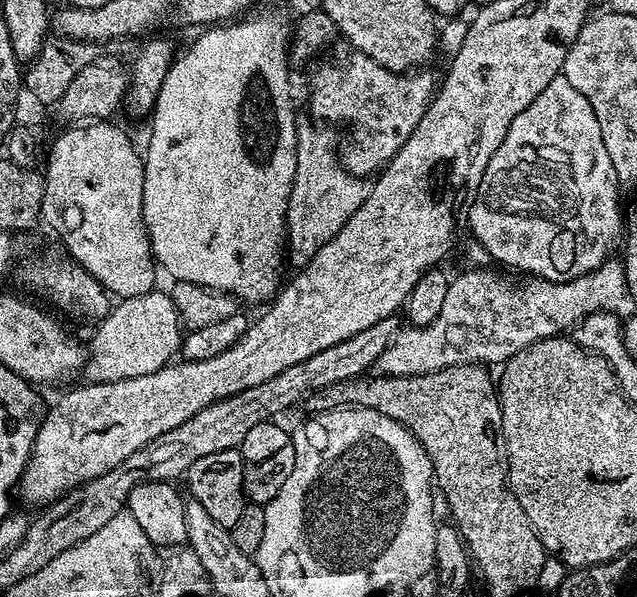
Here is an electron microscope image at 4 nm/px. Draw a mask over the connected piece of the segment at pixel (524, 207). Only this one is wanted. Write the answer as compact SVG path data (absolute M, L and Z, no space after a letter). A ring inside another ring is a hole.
M557 75L517 118L509 126L509 134L505 134L505 142L497 146L493 158L489 158L489 166L485 166L485 174L481 178L481 186L475 192L475 199L470 201L465 212L465 220L471 223L471 232L474 239L484 248L488 257L499 264L508 264L511 268L517 268L519 273L526 274L531 278L548 280L549 282L565 282L566 280L576 280L578 276L589 274L597 270L601 265L606 264L612 255L611 247L615 244L615 239L621 236L621 204L619 208L619 191L621 185L617 174L613 170L613 158L609 158L609 150L605 150L605 142L601 138L601 126L597 126L597 114L593 114L593 106L589 106L589 98L581 94L569 82L569 78Z

